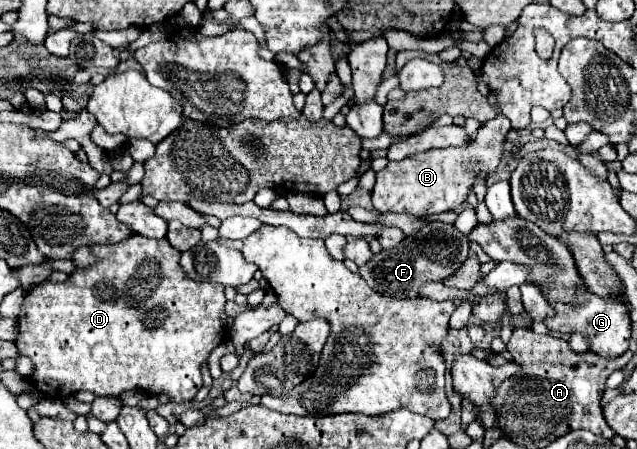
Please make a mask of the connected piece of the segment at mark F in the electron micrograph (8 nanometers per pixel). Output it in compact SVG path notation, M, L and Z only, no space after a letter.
M431 221L421 227L415 235L407 237L393 251L381 251L359 269L359 275L381 295L391 295L399 299L415 299L419 289L427 281L445 281L463 265L469 253L469 239L453 225Z

